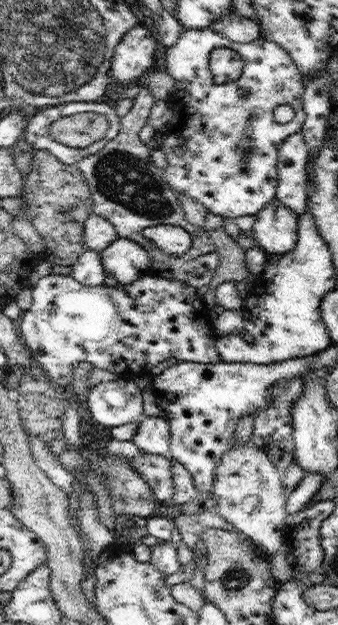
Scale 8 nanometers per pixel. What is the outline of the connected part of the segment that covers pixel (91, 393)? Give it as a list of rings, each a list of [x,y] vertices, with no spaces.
[[[132,379],[101,382],[87,391],[87,408],[92,420],[103,426],[141,422],[143,392]]]

